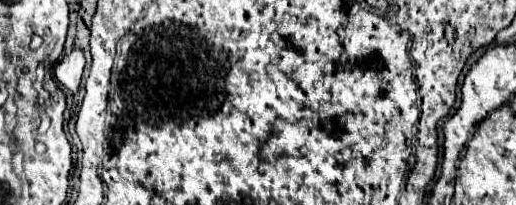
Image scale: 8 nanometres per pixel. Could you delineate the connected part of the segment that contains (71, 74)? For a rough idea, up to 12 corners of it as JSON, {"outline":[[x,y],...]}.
{"outline":[[79,47],[53,65],[55,79],[77,93],[85,67]]}

